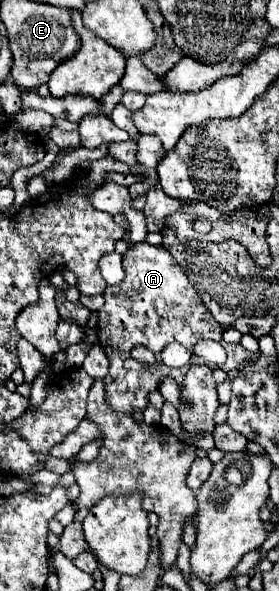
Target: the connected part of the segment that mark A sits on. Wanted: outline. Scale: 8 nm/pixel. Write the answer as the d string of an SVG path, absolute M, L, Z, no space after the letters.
M136 243L126 251L122 267L126 277L122 283L112 285L104 291L106 303L98 309L100 319L96 325L100 347L104 347L110 359L110 371L104 377L106 395L108 395L108 403L116 411L132 413L132 407L144 409L148 403L148 393L158 389L158 381L170 375L176 383L180 383L180 379L184 379L184 371L188 371L190 367L184 365L178 369L170 369L164 363L144 367L130 357L130 351L136 345L148 347L150 351L154 351L154 355L158 355L158 361L162 361L160 351L172 341L188 345L188 351L192 351L200 339L214 339L222 343L228 353L228 359L222 365L224 371L232 371L248 363L248 359L254 359L254 355L246 351L240 343L226 343L222 339L220 323L212 319L212 313L204 307L200 295L190 285L188 275L182 271L182 267L172 259L172 255L164 247Z

